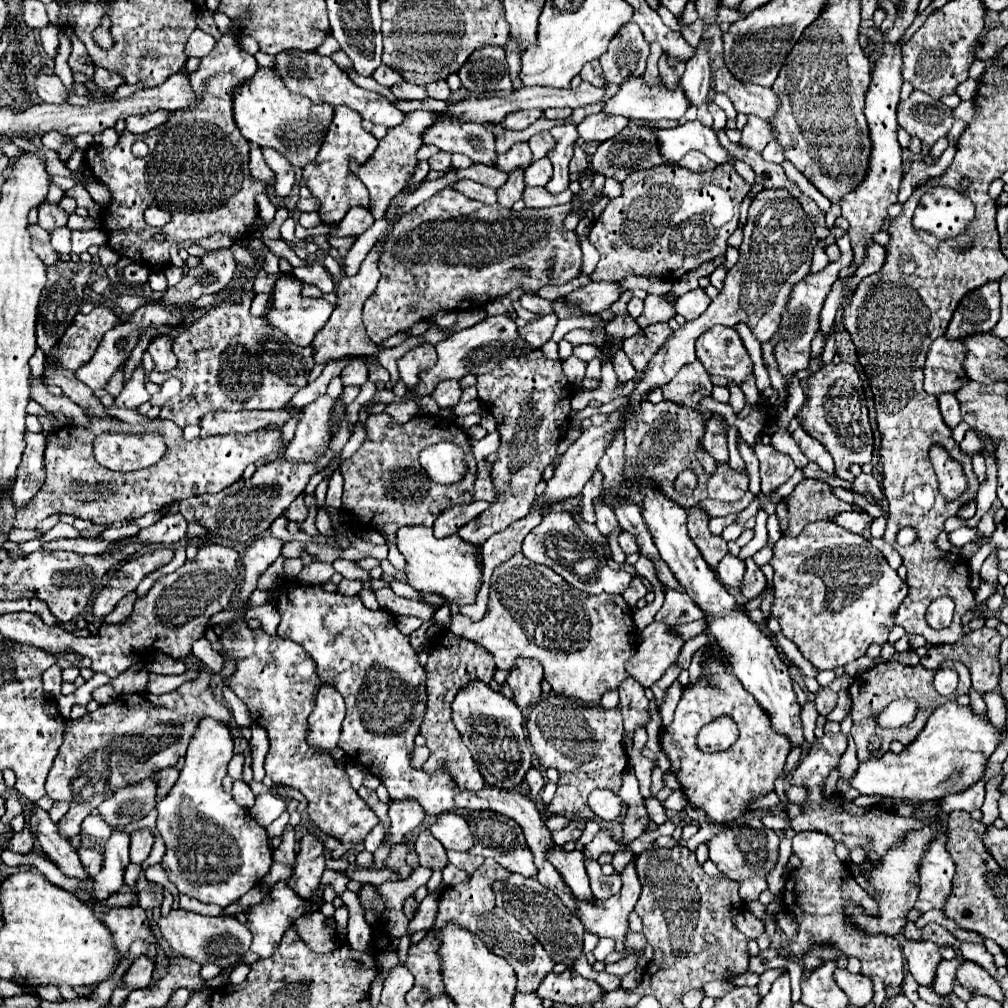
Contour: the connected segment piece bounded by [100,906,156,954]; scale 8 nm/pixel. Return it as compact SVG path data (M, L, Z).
M118 906L104 910L100 912L100 920L112 930L114 942L122 954L126 954L130 944L138 938L146 942L156 942L150 936L150 924L146 912L140 906Z

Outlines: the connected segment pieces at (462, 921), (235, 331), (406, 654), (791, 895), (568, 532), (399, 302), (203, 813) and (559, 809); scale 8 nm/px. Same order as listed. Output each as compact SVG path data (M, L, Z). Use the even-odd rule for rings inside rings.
M492 858L484 860L484 864L474 872L474 876L442 890L436 924L446 924L448 920L452 920L454 924L468 928L486 944L490 952L494 952L496 956L502 956L514 968L518 976L518 992L536 992L536 988L540 986L540 980L544 980L544 974L552 972L554 962L544 952L542 944L520 922L516 922L514 916L506 914L502 908L496 906L492 884L496 880L508 880L508 876L510 872L502 868L500 864L496 864Z
M246 292L238 302L226 300L220 302L216 308L208 310L202 318L198 318L190 328L186 328L182 334L174 338L174 354L178 358L178 366L172 372L152 372L148 378L154 384L162 384L168 378L178 378L182 382L182 390L172 396L160 412L160 418L168 418L180 428L186 424L198 424L198 420L214 410L228 410L228 412L240 412L240 410L280 410L288 404L288 400L308 384L308 372L314 368L314 348L298 346L290 342L280 330L268 324L264 318L252 318L248 308L254 298L254 292Z
M288 578L278 588L274 602L282 616L278 634L298 642L316 662L322 682L334 684L346 702L346 718L342 722L342 736L338 746L364 764L374 776L378 776L392 800L416 800L426 816L440 816L456 808L470 810L494 810L514 818L526 836L526 844L534 854L538 868L538 882L556 892L564 906L576 916L576 898L568 884L560 880L560 872L548 862L548 852L554 848L552 834L538 814L536 804L520 794L504 792L500 788L482 788L480 792L462 792L446 772L426 774L410 766L414 736L426 708L426 672L418 662L416 650L410 646L388 610L368 610L360 596L342 596L340 592L326 592L322 586L298 586Z
M808 830L794 836L792 848L794 848L794 854L802 861L802 866L786 874L786 886L782 892L784 908L790 914L794 914L798 924L796 936L788 940L790 958L796 958L800 952L804 952L812 940L826 940L826 942L838 944L846 956L856 956L861 962L860 973L864 976L880 976L886 988L902 986L904 960L902 960L898 940L886 934L878 934L872 938L872 936L854 932L848 920L844 918L844 904L848 900L852 900L854 904L860 904L870 914L876 914L876 902L870 896L866 896L860 884L852 878L852 872L848 870L848 866L838 860L834 852L834 840L828 834Z
M552 512L542 518L542 522L530 530L530 534L524 538L524 556L532 560L534 564L544 564L552 568L554 572L560 572L560 576L570 582L574 588L586 592L586 594L622 594L632 576L624 570L614 570L608 566L604 558L604 550L592 542L574 522L570 512Z
M452 188L440 190L432 200L418 204L414 210L404 214L388 234L384 252L380 254L380 282L376 292L364 302L362 320L372 342L382 344L400 330L406 330L418 322L430 322L440 312L474 310L484 308L492 298L508 294L510 290L524 286L536 294L544 284L566 284L580 274L582 252L576 232L562 228L566 214L572 210L572 202L566 206L550 208L524 208L522 212L500 208L498 204L482 204L462 196ZM520 268L528 268L528 274L520 274Z
M202 718L186 752L184 768L170 794L156 806L158 832L164 838L166 854L162 868L170 882L190 898L226 908L256 886L272 866L272 850L266 830L250 812L222 790L222 778L232 758L234 742L226 724Z
M548 694L532 706L526 726L540 766L556 768L560 772L558 790L552 802L546 806L546 814L550 816L556 810L556 814L566 816L574 822L598 820L586 804L588 794L594 788L610 788L618 792L626 768L620 708L604 710L600 706L584 706L578 700Z

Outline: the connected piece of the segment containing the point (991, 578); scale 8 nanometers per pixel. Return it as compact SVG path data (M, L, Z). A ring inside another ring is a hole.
M992 550L992 554L986 558L986 562L982 564L982 570L980 570L982 578L988 580L988 582L996 582L998 578L998 570L996 570L996 550Z

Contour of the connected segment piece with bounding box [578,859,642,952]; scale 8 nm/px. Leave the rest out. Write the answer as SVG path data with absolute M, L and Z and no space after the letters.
M634 859L625 867L622 874L622 890L606 902L580 902L580 922L586 932L596 936L606 936L616 940L616 950L624 952L624 938L628 928L628 914L634 910L640 898L640 878L636 876Z

